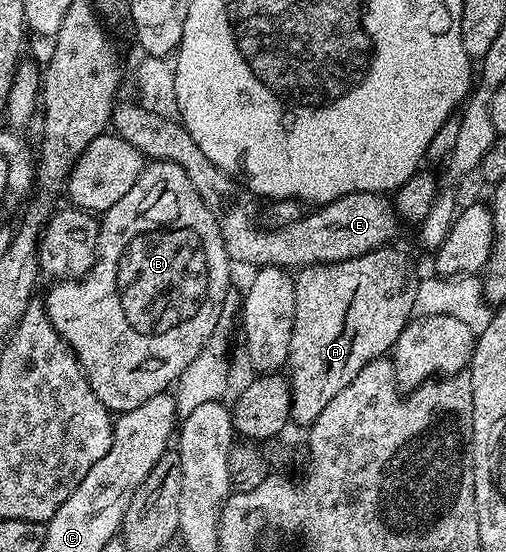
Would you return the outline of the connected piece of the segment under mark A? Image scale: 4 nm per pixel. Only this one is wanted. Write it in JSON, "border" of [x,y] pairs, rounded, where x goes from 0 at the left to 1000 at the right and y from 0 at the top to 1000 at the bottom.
{"border":[[[757,447],[737,451],[733,458],[721,458],[709,466],[696,466],[686,473],[664,473],[646,480],[609,480],[603,487],[587,489],[581,502],[581,533],[585,534],[585,578],[577,585],[577,621],[573,623],[573,650],[569,656],[569,688],[573,694],[573,761],[585,772],[599,770],[611,774],[632,752],[632,745],[640,745],[640,737],[648,737],[648,730],[656,730],[656,723],[664,723],[664,716],[672,716],[672,708],[680,708],[680,701],[688,701],[688,694],[696,694],[696,687],[704,687],[704,679],[711,679],[711,672],[729,654],[741,654],[747,647],[761,647],[773,638],[783,621],[783,614],[791,614],[791,607],[798,600],[798,592],[820,572],[818,551],[822,549],[822,527],[830,507],[828,496],[818,496],[818,487],[810,482],[810,473],[781,447]]]}

